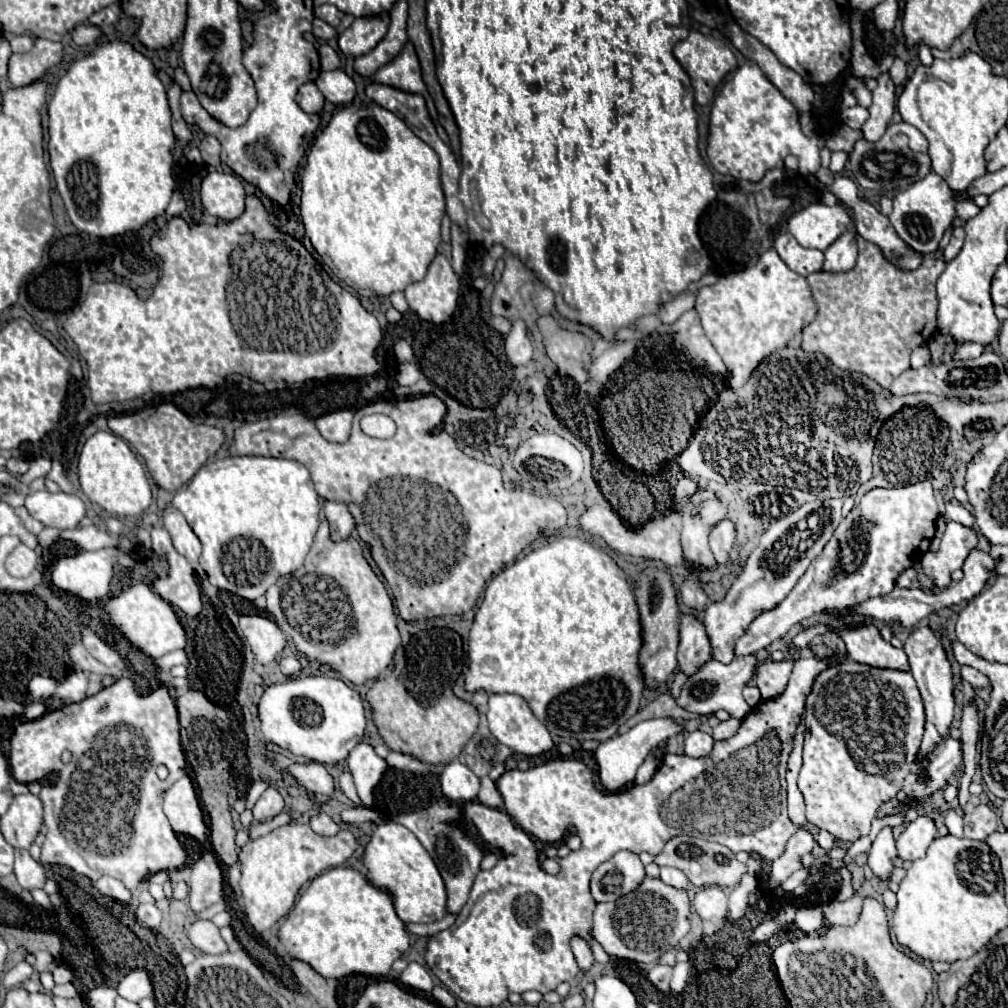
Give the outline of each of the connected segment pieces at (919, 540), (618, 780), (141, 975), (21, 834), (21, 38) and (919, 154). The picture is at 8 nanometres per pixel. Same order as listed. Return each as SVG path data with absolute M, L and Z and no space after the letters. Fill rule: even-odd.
M919 481L919 483L907 485L907 487L899 487L899 489L871 489L859 501L859 505L849 513L849 517L843 519L843 523L837 527L831 541L825 545L821 555L817 555L811 561L809 569L799 579L799 583L793 587L793 591L785 597L785 601L781 601L773 611L761 613L749 625L745 635L735 641L735 655L745 657L745 655L753 655L753 653L765 649L769 643L783 637L793 625L801 623L803 619L807 619L819 611L845 609L845 607L863 603L871 597L883 597L883 595L891 593L899 573L913 567L915 563L919 563L921 557L927 553L931 539L935 535L937 517L939 517L937 499L935 499L935 491L929 481Z
M671 717L649 719L649 721L637 723L627 733L615 735L613 739L601 743L595 751L595 759L597 759L597 765L599 765L599 777L601 777L601 783L605 785L605 789L607 791L619 791L621 787L625 787L625 783L633 783L637 767L645 761L647 753L651 749L655 749L657 745L661 745L663 741L681 733L683 727L685 727L685 723L679 723L677 719L671 719Z
M135 969L129 975L125 975L121 979L121 983L117 985L117 991L121 997L139 1003L145 997L153 997L153 981L149 971L145 969Z
M33 793L17 795L5 815L1 815L1 833L13 847L25 847L35 841L43 825L43 805Z
M17 35L17 37L11 37L11 49L17 51L17 53L25 53L33 47L33 37L29 35Z
M891 123L885 131L885 135L877 141L877 143L869 143L867 139L859 139L855 141L855 147L849 155L849 167L855 175L855 181L865 187L865 189L871 189L871 191L879 191L879 193L885 193L885 191L903 191L905 187L917 183L917 179L923 179L929 171L931 171L931 159L927 155L927 139L921 135L921 131L909 123ZM897 137L905 137L905 143L897 143Z

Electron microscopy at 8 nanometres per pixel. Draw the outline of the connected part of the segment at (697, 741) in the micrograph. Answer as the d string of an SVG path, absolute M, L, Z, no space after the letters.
M693 731L687 735L683 749L685 749L685 755L689 757L705 757L713 749L713 737L703 731Z

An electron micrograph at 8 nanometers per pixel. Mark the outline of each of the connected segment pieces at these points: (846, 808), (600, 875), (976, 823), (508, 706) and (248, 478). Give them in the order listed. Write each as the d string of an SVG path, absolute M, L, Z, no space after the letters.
M851 659L833 665L815 679L803 719L807 731L799 791L805 797L807 821L841 841L855 841L869 835L877 807L885 803L885 799L891 799L905 781L905 775L909 775L925 731L925 711L913 675L899 669L869 667Z
M619 851L601 863L591 877L591 895L597 903L619 899L633 891L645 877L645 867L637 853Z
M977 805L965 813L965 837L985 841L997 831L997 813L989 805Z
M495 693L489 697L489 709L487 709L487 721L491 733L501 741L503 745L511 747L515 753L523 755L541 755L553 747L553 739L545 725L533 715L529 703L515 693Z
M229 455L203 465L171 503L185 515L203 543L199 563L209 581L249 601L261 597L281 575L303 565L321 511L305 465L293 459L257 455Z

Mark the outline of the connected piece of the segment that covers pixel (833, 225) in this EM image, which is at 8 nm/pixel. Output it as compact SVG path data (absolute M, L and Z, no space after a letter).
M813 203L787 221L789 233L799 241L801 247L811 247L825 251L833 241L837 241L849 227L851 217L845 205L825 205Z

